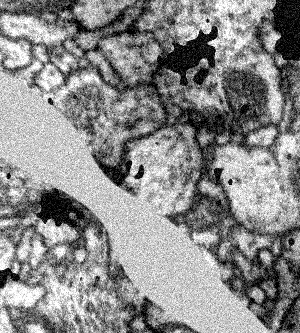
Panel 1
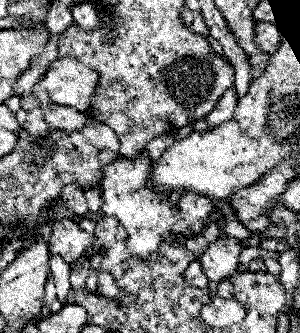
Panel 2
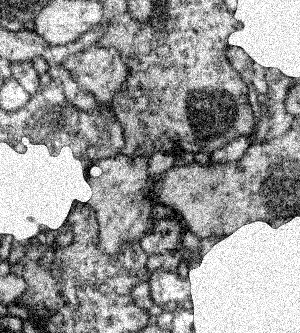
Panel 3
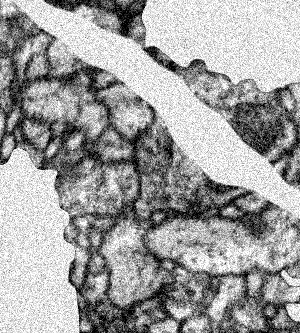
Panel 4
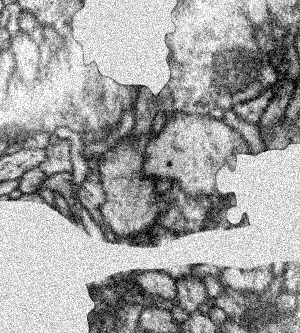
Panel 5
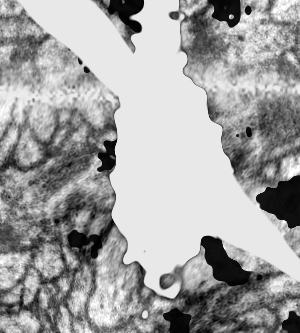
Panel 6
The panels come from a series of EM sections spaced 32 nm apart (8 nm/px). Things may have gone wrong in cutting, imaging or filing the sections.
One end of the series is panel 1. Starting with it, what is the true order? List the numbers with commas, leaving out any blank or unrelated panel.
1, 3, 2, 6, 4, 5

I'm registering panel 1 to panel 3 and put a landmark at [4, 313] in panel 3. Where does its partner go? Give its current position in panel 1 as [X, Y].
[25, 320]

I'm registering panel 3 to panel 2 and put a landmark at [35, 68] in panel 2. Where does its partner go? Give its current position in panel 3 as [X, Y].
[74, 42]

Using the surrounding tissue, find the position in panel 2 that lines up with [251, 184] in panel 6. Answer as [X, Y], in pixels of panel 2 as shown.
[196, 137]

